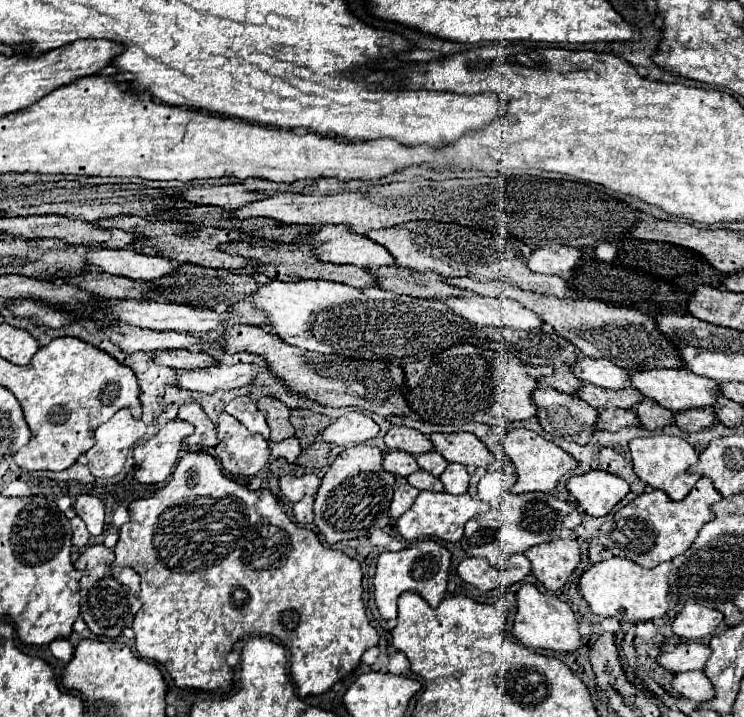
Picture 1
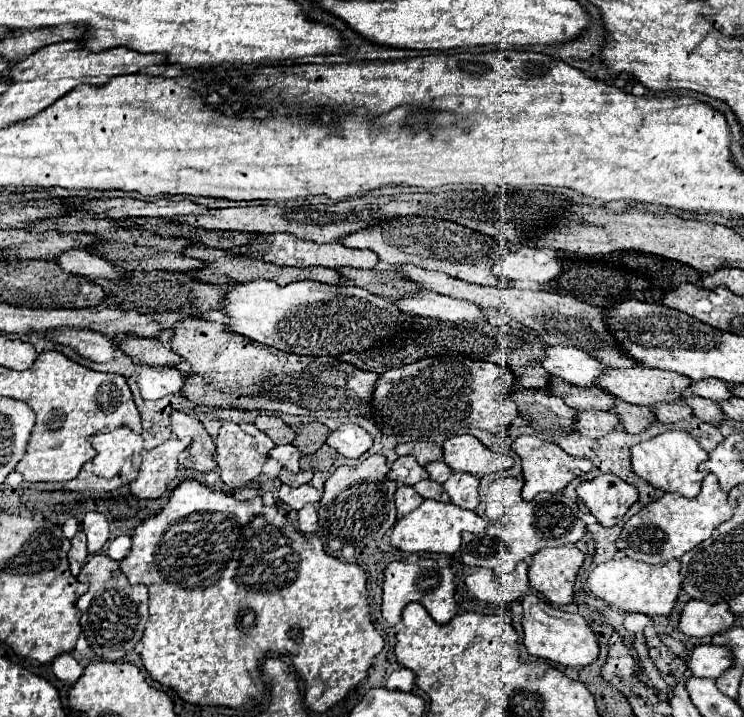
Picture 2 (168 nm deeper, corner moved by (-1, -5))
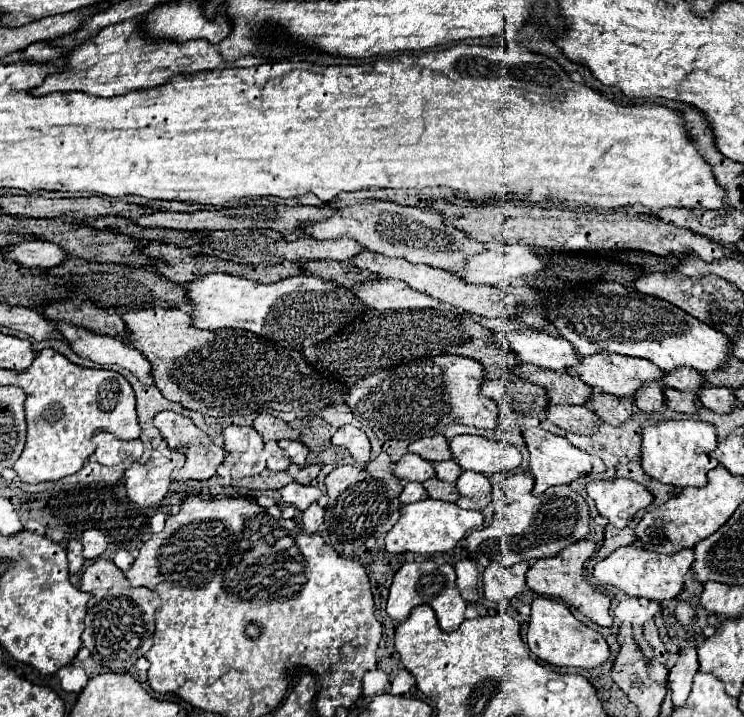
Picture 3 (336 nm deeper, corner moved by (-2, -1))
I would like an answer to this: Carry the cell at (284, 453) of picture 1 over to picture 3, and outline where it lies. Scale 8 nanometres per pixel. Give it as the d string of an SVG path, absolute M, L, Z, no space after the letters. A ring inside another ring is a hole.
M280 441L278 443L286 453L288 453L288 457L292 459L292 463L296 463L296 465L300 465L300 467L304 467L306 465L306 455L308 455L308 447L302 443L302 441Z

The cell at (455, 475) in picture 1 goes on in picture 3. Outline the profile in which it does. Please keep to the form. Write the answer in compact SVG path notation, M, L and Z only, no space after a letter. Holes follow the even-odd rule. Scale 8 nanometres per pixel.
M464 471L456 481L460 499L456 501L462 509L484 509L492 501L492 485L486 475L476 471Z

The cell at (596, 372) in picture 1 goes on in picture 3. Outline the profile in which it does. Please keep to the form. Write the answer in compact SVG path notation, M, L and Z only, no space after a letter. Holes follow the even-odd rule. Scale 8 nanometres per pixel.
M524 329L494 333L496 345L510 349L524 363L540 365L552 371L562 371L578 363L578 355L564 337L552 337L546 331Z

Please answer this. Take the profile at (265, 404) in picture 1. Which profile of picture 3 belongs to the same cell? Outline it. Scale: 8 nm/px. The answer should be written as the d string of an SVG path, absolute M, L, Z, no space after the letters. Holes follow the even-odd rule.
M262 413L254 419L254 429L264 437L264 441L282 441L282 439L298 439L300 431L292 429L282 419L276 419L268 413Z

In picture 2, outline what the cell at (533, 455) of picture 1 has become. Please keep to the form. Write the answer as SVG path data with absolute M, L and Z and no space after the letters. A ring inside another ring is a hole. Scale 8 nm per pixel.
M521 435L521 437L517 437L513 441L513 451L521 457L521 463L523 463L523 479L525 479L525 485L523 485L521 495L527 501L531 501L541 491L549 491L549 493L561 491L569 481L573 481L581 473L587 473L589 467L591 467L589 461L571 457L559 445L541 441L541 439L533 437L533 435Z

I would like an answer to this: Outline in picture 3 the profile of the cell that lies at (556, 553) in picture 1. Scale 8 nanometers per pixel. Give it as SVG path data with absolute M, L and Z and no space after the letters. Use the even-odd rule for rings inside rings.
M578 541L570 547L566 547L562 553L550 559L538 559L526 573L526 585L538 593L538 595L552 595L556 599L562 599L566 605L578 609L582 615L590 617L600 627L610 627L612 617L608 613L610 609L610 597L592 587L588 581L584 581L584 563L594 555L596 545L592 541Z

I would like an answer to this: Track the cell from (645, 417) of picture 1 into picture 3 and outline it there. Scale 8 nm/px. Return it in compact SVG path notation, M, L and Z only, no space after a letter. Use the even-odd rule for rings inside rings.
M592 393L586 405L608 425L622 425L630 413L636 413L636 407L630 397L616 397L608 393Z

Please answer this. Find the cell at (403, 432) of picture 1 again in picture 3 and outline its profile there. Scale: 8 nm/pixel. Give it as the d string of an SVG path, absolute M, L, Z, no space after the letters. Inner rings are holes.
M434 435L434 437L422 437L416 439L410 447L410 453L418 453L422 459L428 459L432 463L452 459L452 451L448 447L448 439L444 435Z

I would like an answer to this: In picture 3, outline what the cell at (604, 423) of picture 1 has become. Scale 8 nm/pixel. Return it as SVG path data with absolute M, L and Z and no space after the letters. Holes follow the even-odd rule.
M548 405L546 419L558 425L564 431L572 431L578 435L592 435L600 425L600 419L586 405Z

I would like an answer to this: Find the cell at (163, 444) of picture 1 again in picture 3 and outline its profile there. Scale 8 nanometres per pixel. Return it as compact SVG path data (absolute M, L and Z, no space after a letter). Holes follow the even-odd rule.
M162 447L154 449L144 465L132 463L130 469L126 469L124 473L124 487L128 499L138 503L140 507L158 505L168 493L168 487L172 483L170 475L180 459L184 459L182 453Z

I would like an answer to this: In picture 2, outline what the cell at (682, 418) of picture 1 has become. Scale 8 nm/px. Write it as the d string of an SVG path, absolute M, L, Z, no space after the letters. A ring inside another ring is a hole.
M659 403L655 407L655 417L669 425L669 423L677 423L683 419L691 419L693 417L693 409L689 405L681 405L681 403Z

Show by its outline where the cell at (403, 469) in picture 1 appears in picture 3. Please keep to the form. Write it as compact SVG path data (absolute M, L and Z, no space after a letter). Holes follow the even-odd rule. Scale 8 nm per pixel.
M406 453L394 465L394 477L402 479L402 481L420 481L420 483L424 483L424 481L436 477L436 473L434 473L434 465L430 461L424 461L420 455Z

